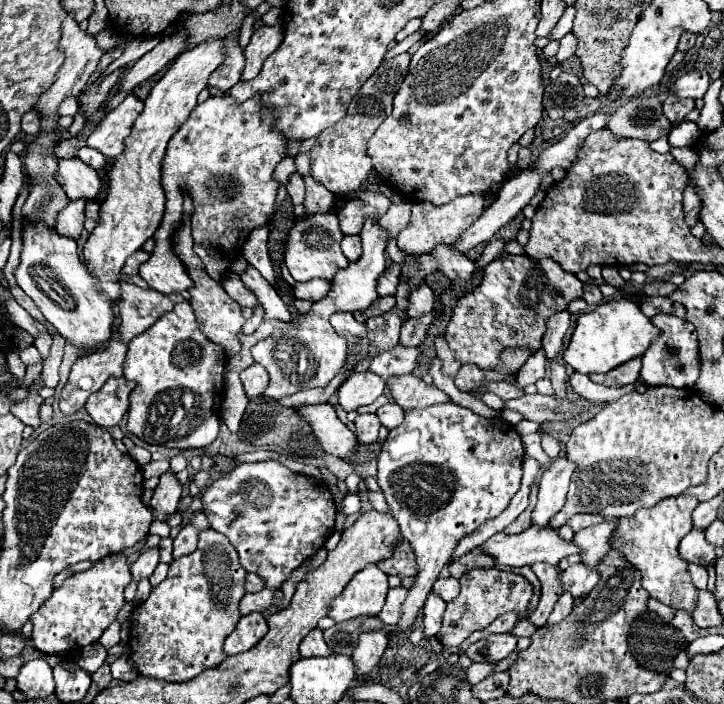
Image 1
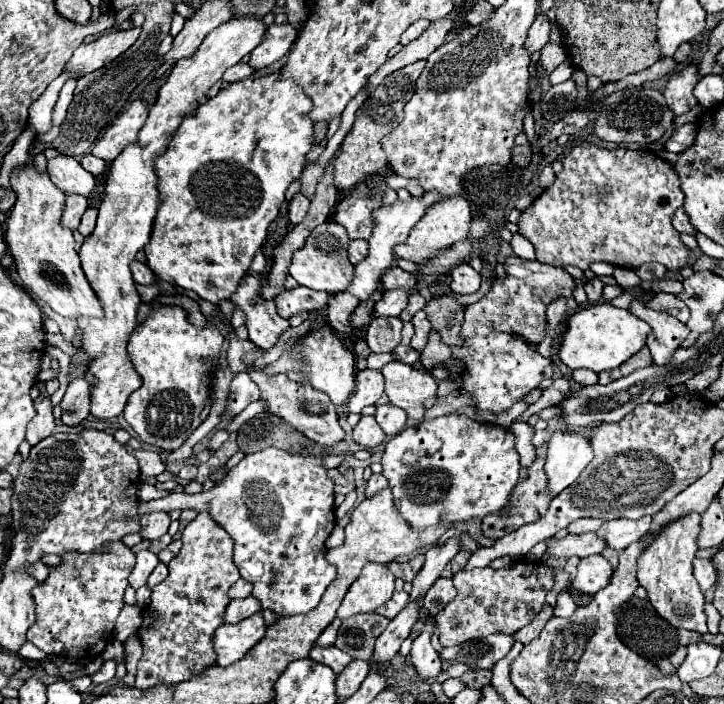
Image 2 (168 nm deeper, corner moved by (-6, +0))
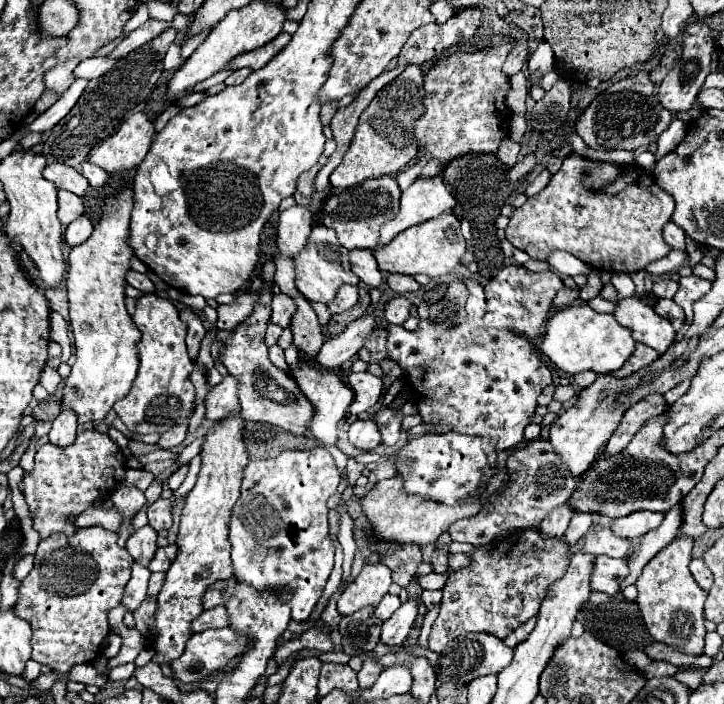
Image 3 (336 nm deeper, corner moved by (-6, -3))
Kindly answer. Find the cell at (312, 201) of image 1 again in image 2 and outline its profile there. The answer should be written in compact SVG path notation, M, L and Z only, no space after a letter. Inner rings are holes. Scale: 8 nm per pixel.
M308 164L304 170L302 170L302 194L306 198L314 198L314 192L316 192L316 184L318 184L318 178L322 176L324 168L318 166L318 164Z

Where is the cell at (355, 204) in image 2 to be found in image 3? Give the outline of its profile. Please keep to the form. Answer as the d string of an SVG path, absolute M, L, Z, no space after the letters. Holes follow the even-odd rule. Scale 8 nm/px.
M392 175L382 179L368 179L366 183L346 189L340 195L330 195L322 205L322 225L336 231L342 247L352 249L374 249L380 237L380 227L394 219L400 207L400 187Z

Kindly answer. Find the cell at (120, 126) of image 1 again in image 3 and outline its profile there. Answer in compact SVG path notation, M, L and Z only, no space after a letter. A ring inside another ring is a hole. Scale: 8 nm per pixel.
M134 113L122 123L116 135L108 137L92 151L90 163L106 173L136 169L144 161L154 135L156 131L148 117L144 113Z

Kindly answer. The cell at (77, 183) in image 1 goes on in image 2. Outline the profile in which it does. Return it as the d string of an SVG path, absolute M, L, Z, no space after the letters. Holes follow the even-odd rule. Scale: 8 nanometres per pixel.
M56 156L48 160L50 180L66 194L90 196L96 186L96 178L90 176L74 156Z

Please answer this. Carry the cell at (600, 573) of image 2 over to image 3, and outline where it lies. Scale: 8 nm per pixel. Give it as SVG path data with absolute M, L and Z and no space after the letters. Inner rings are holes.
M606 555L596 557L592 573L592 591L602 591L608 595L618 593L622 579L628 575L628 565L624 559L612 559Z

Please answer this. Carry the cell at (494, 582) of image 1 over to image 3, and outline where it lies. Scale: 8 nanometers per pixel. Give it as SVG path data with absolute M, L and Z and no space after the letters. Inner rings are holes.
M530 527L526 531L514 531L502 541L480 545L466 555L470 557L470 565L454 571L442 587L442 593L444 593L442 607L428 635L428 649L432 651L442 651L452 639L456 639L462 633L490 633L498 639L504 639L518 625L526 623L530 617L538 613L538 607L542 597L546 595L546 589L554 583L554 579L560 579L566 573L568 559L570 559L568 545L564 543L564 539L546 539L542 531L538 531L538 527L536 529Z

